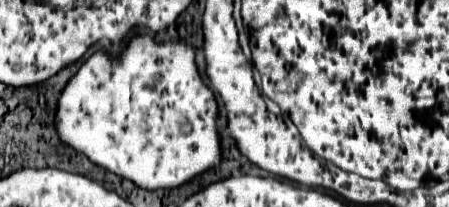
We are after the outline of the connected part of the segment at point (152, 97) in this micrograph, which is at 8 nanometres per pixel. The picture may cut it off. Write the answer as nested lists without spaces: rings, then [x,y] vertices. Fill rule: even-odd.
[[[133,37],[129,47],[123,51],[123,55],[119,57],[109,57],[105,51],[97,51],[93,53],[77,71],[77,75],[69,81],[69,85],[65,87],[65,91],[59,97],[59,109],[57,109],[57,133],[61,137],[63,143],[71,145],[75,151],[85,153],[93,163],[105,167],[111,173],[117,173],[125,179],[131,179],[135,185],[145,187],[145,189],[169,189],[169,187],[177,187],[183,185],[185,181],[191,181],[195,175],[219,165],[221,161],[221,151],[219,151],[219,135],[217,135],[217,101],[211,93],[211,89],[203,83],[203,79],[197,73],[197,65],[195,65],[195,53],[193,47],[185,41],[171,41],[171,43],[153,43],[151,37]],[[183,125],[189,125],[191,131],[183,131]]]

